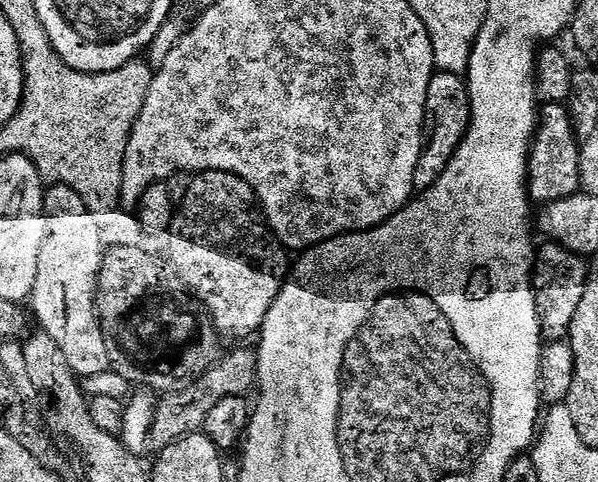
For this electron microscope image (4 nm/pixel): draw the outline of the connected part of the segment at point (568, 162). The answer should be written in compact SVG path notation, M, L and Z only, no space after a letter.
M544 102L537 115L535 137L527 157L527 193L540 205L548 205L568 198L580 190L579 148L581 139L576 134L570 110L563 103Z

